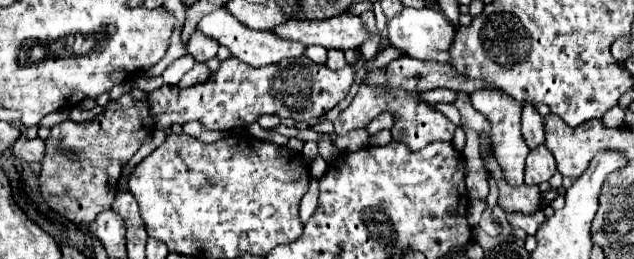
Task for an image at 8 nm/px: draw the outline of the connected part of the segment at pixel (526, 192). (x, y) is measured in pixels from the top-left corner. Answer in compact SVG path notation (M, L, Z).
M493 153L487 157L489 169L493 173L493 179L497 181L499 187L499 207L505 213L535 213L539 209L539 201L541 201L541 193L539 187L529 187L529 185L521 185L521 187L511 187L503 181L503 173L493 157Z

